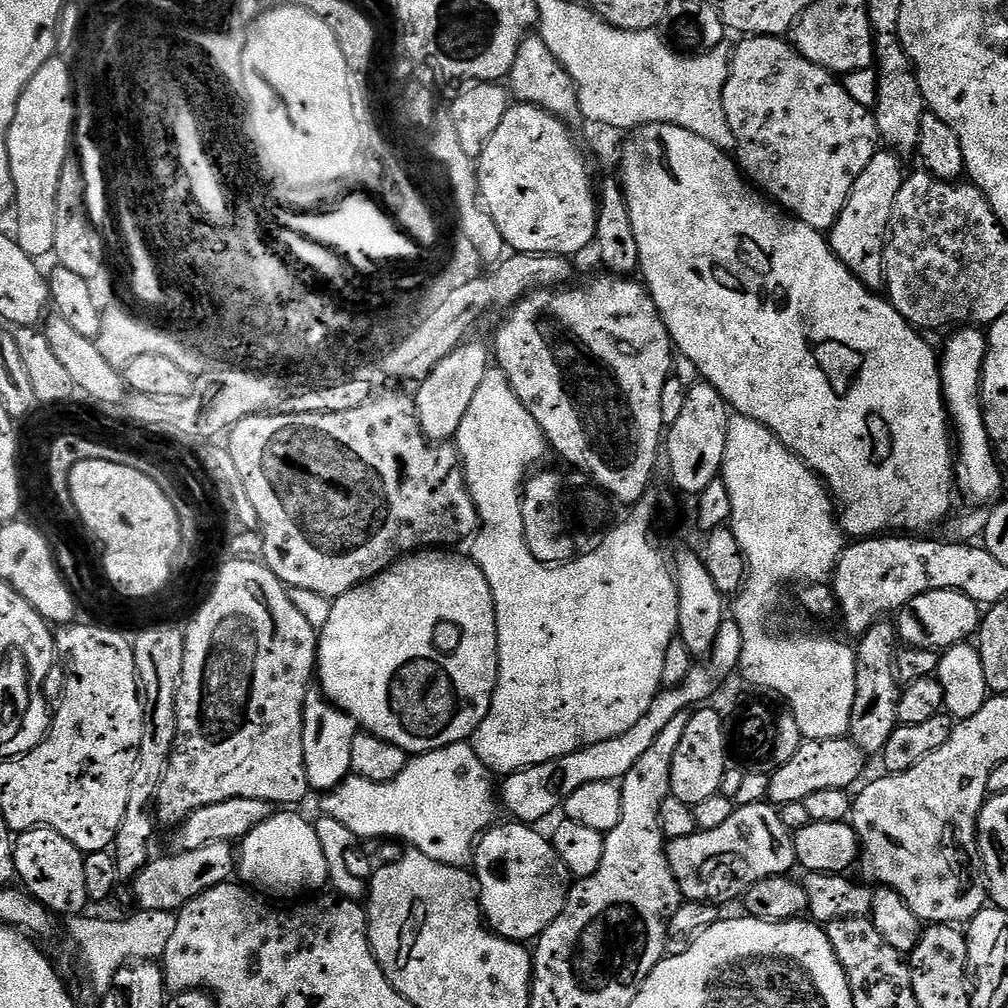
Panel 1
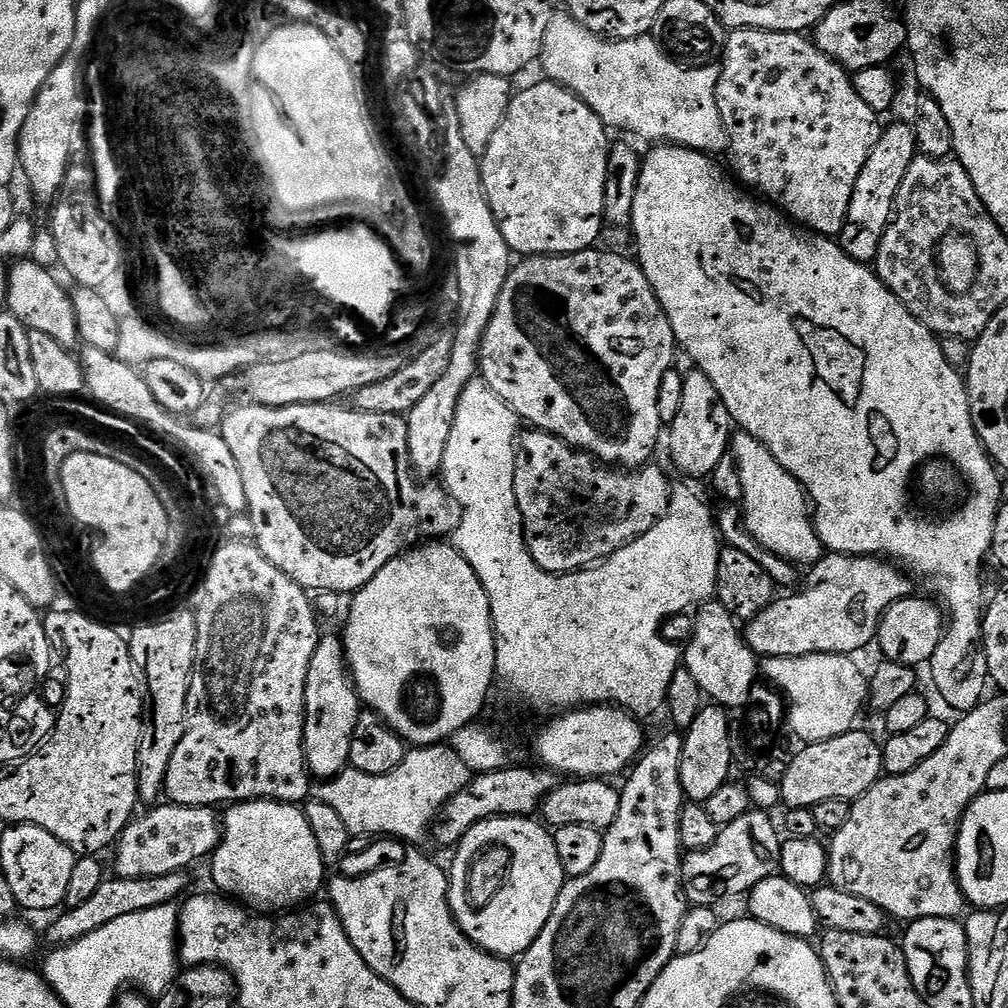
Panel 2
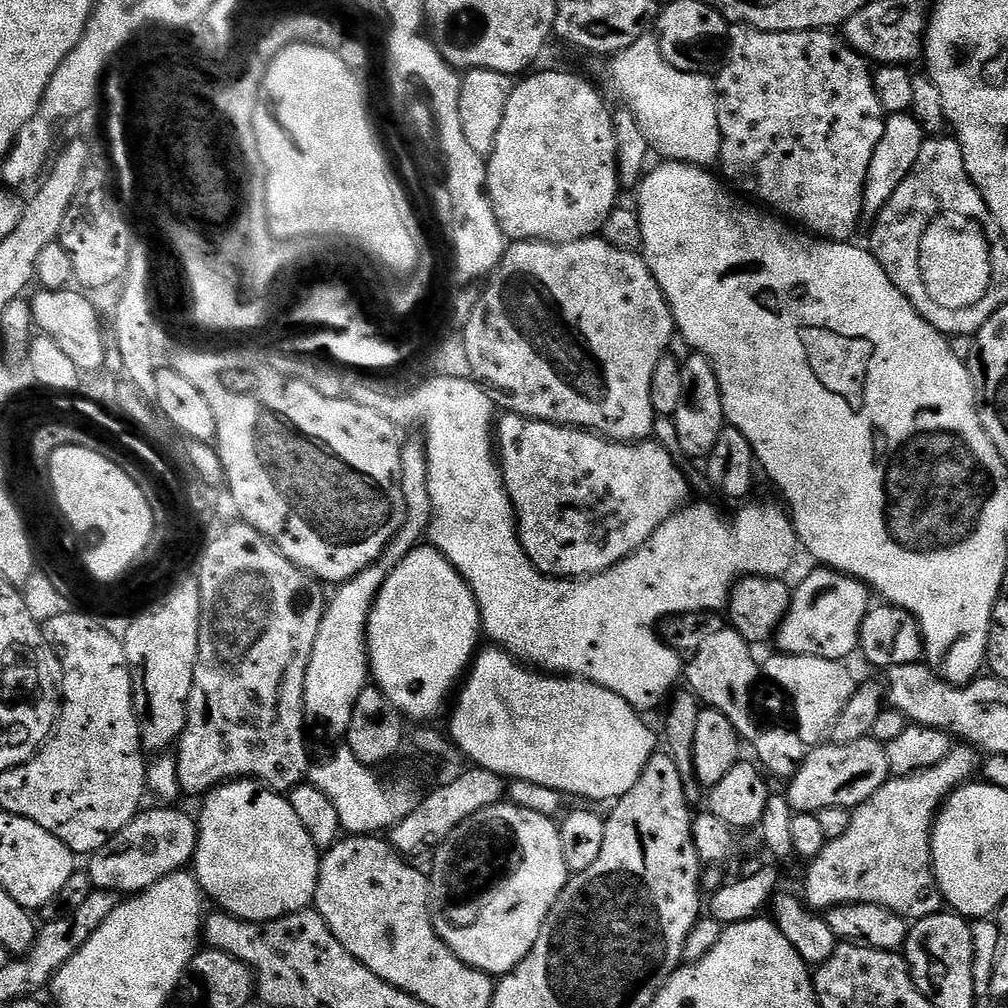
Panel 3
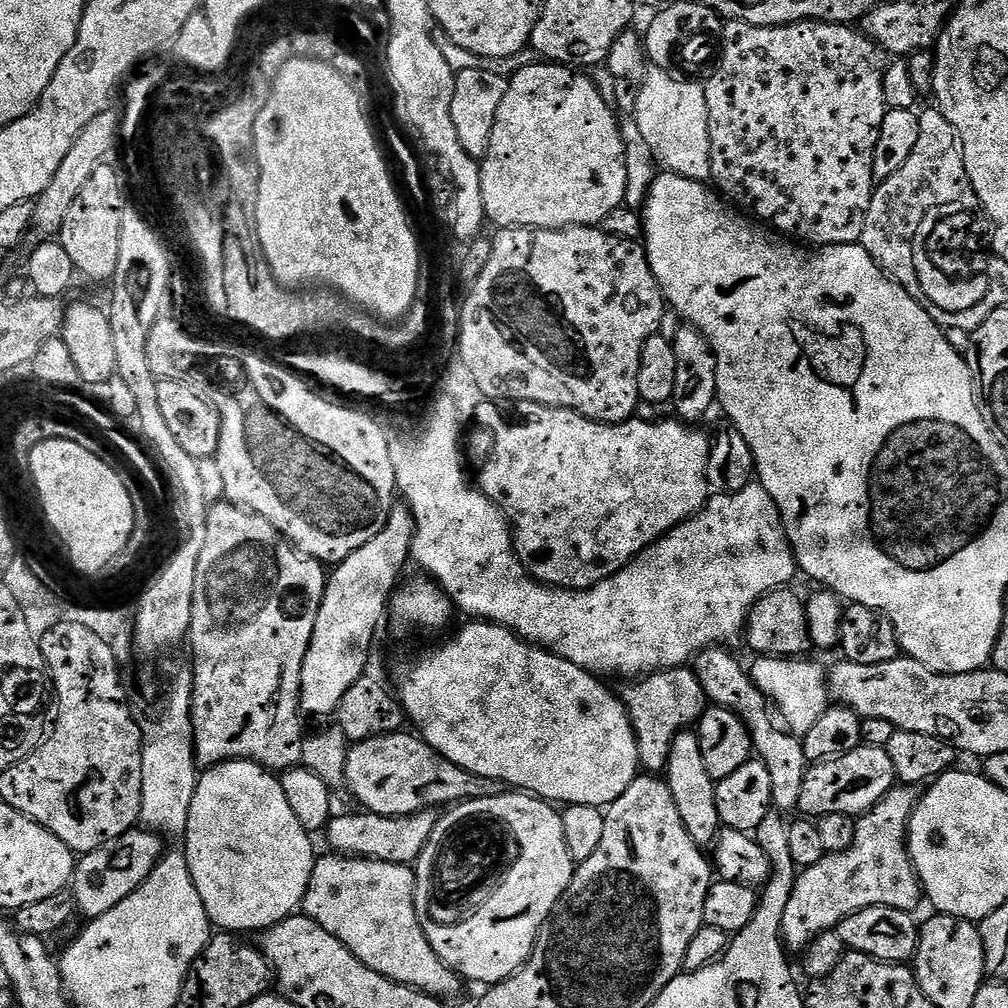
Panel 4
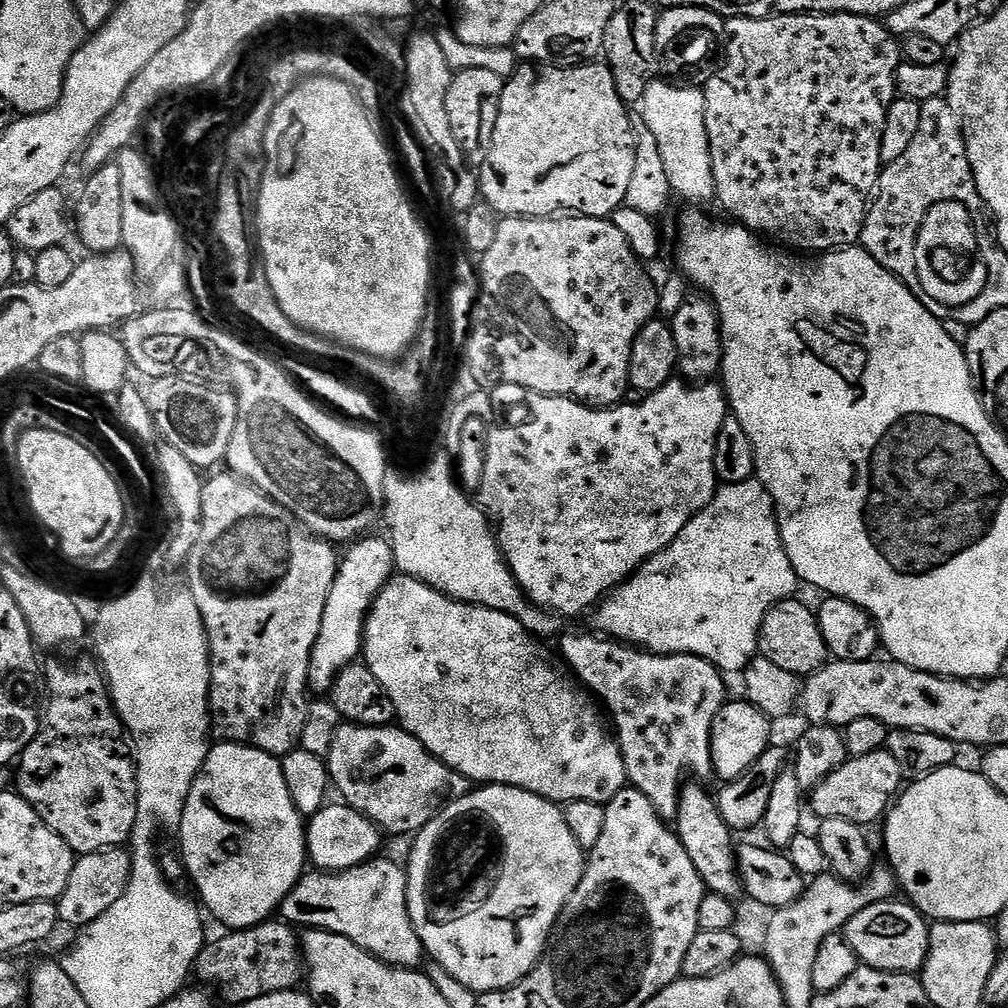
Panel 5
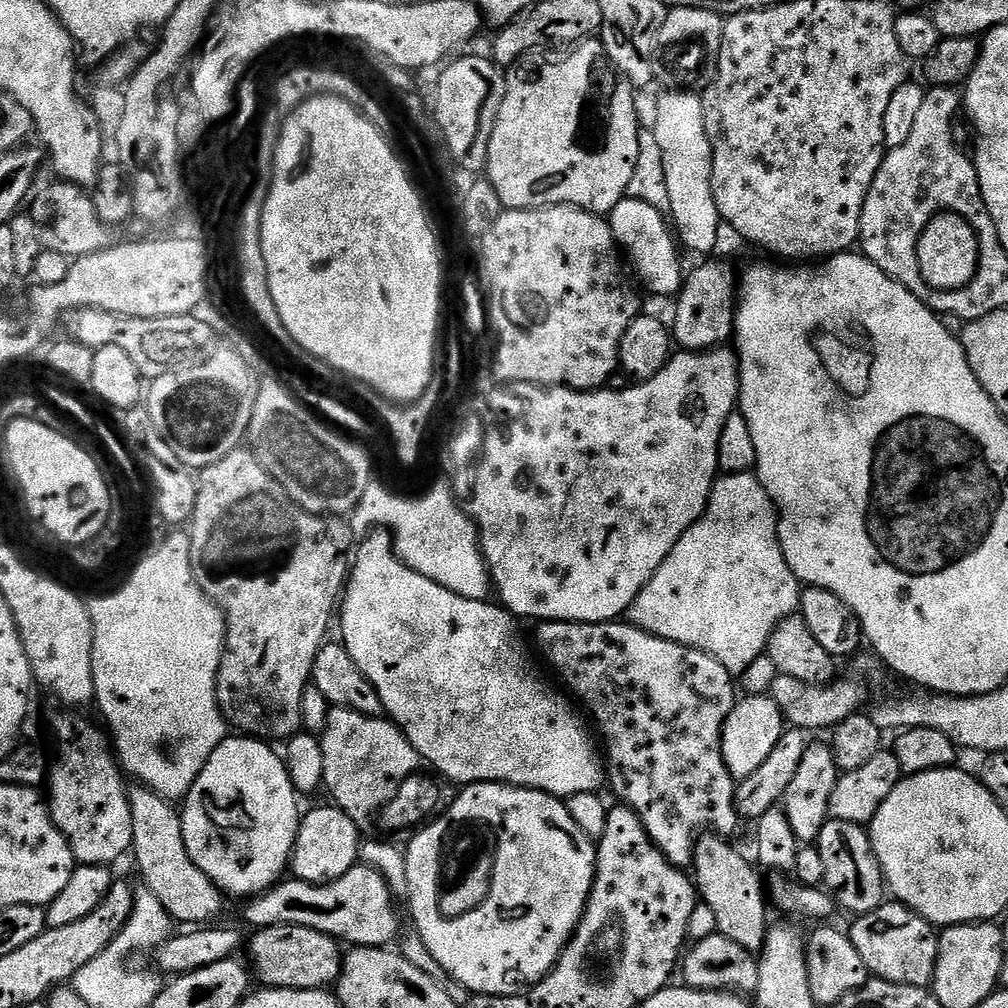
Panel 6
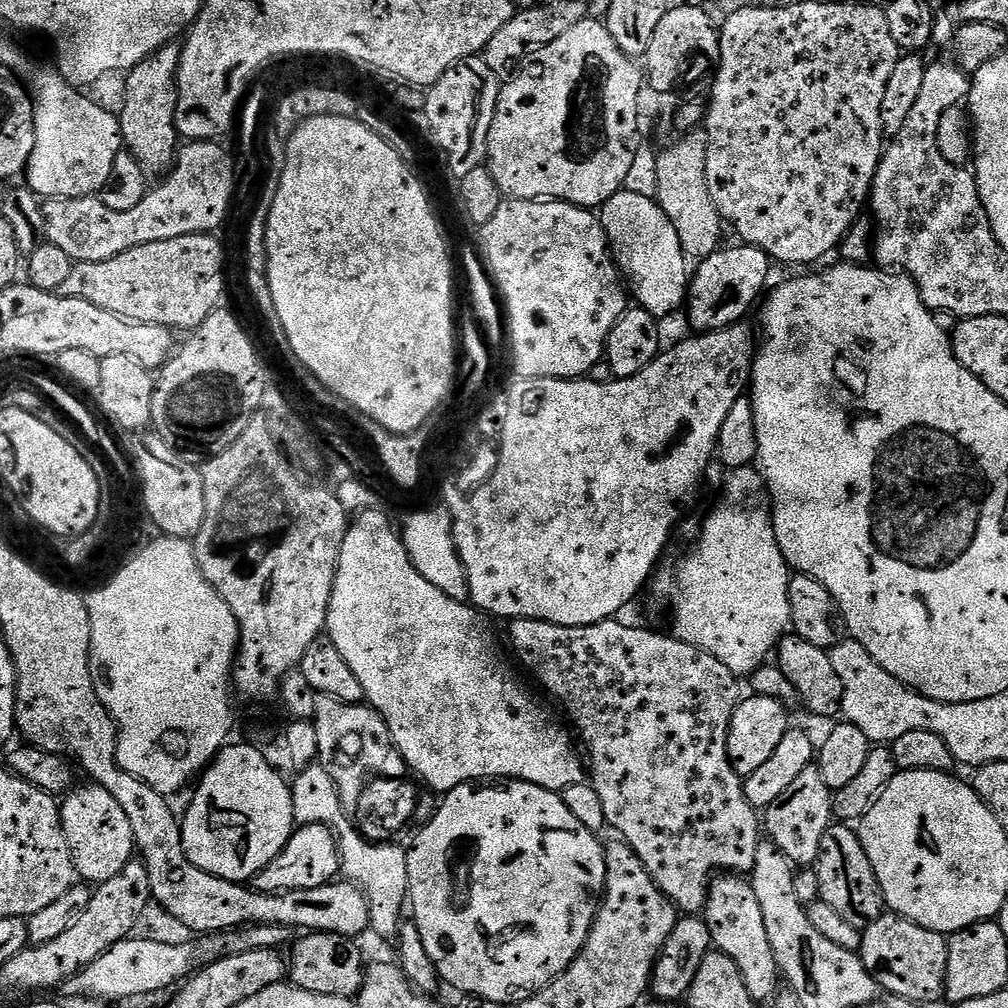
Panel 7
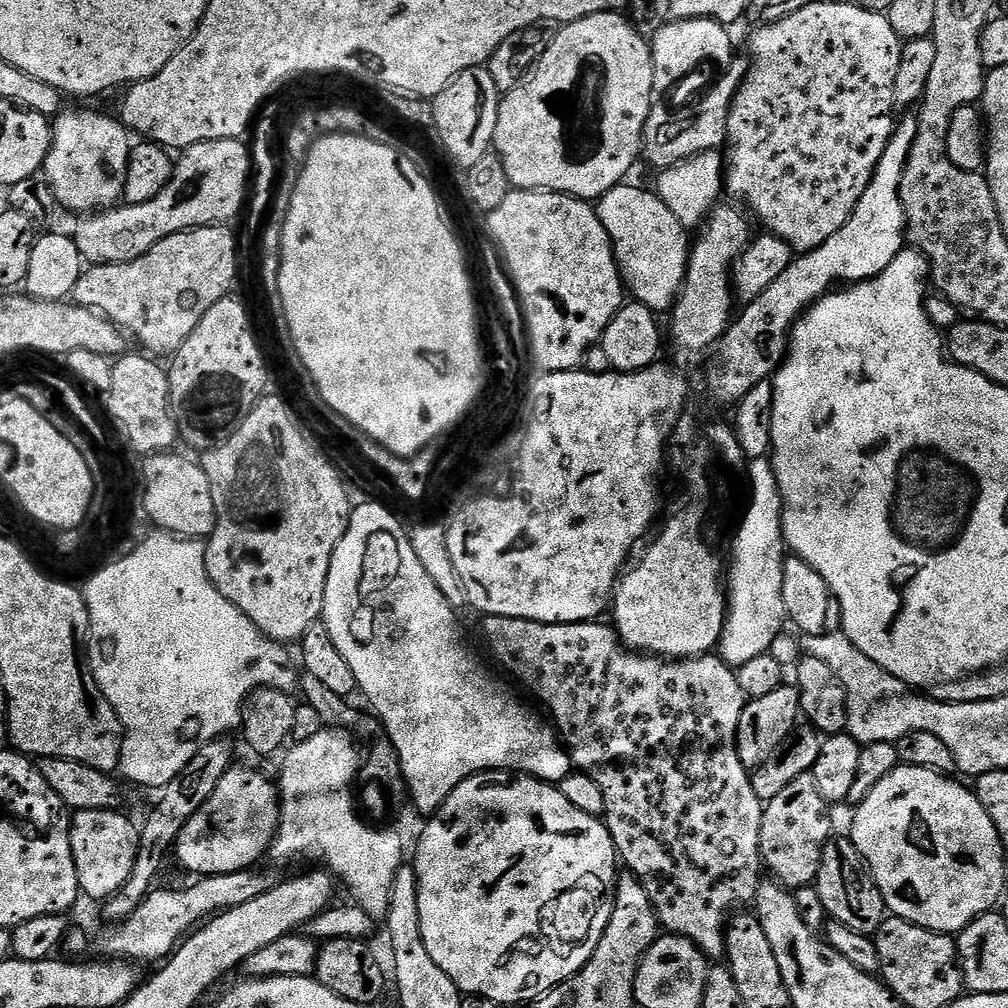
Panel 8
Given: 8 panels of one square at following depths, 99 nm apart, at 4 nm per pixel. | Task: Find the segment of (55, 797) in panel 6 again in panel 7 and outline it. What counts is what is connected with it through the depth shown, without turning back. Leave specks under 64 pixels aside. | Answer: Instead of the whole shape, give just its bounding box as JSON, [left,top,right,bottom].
[60,782,137,886]

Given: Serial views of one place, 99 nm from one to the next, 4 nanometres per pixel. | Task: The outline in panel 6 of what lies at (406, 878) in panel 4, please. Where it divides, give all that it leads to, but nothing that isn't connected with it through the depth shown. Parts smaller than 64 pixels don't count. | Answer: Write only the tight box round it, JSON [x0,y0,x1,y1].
[244,866,400,948]

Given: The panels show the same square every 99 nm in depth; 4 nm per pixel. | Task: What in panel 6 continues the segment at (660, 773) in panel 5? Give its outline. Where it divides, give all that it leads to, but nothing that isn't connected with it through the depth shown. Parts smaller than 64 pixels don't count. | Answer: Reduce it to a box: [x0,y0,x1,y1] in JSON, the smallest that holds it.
[536,620,742,870]

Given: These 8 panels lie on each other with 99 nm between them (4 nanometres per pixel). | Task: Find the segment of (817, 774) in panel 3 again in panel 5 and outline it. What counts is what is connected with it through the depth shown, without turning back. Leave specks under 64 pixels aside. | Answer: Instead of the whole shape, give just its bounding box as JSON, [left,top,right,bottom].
[810,750,902,826]

